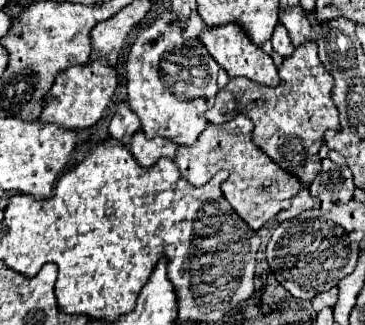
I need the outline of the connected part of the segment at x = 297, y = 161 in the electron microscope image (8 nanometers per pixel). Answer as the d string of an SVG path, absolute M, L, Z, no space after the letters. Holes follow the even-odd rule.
M307 42L295 48L293 56L285 58L279 76L281 84L277 88L267 88L251 80L247 82L233 78L227 88L219 90L217 102L205 114L205 118L213 124L223 124L237 114L245 114L247 118L251 118L255 124L253 134L259 134L263 140L263 144L257 146L267 148L263 152L267 152L275 164L279 164L285 172L297 176L303 188L309 188L313 178L321 170L321 158L317 154L323 146L325 132L339 130L339 112L331 100L333 76L325 70L323 62L319 60L315 42ZM283 146L285 154L277 154L277 150L283 150Z

